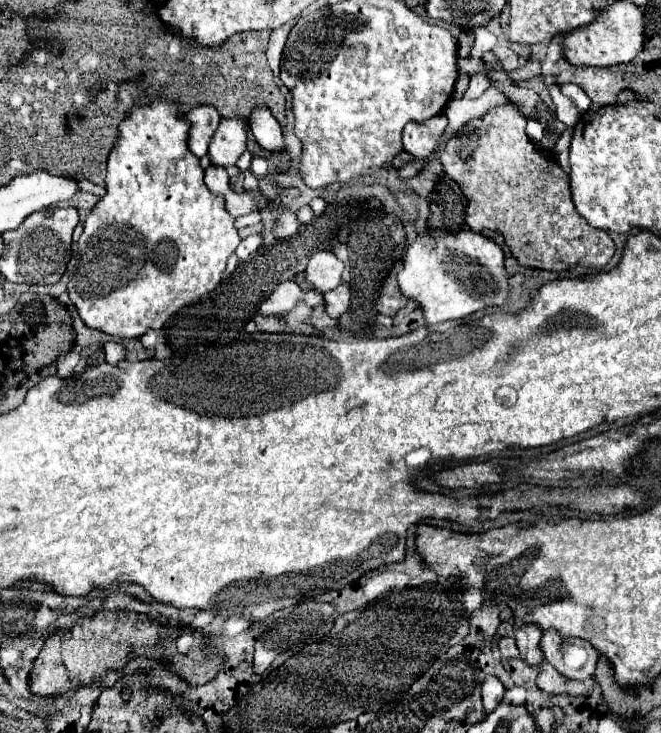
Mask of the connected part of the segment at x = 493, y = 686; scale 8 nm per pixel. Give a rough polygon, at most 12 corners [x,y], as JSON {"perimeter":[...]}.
{"perimeter":[[493,675],[483,683],[483,709],[495,711],[501,703],[505,687]]}

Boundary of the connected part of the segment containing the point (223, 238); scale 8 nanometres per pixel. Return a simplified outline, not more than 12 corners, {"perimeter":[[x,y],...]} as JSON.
{"perimeter":[[169,101],[133,107],[67,283],[161,329],[241,239]]}

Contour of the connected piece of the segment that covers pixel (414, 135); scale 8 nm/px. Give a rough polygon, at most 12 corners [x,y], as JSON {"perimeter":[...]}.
{"perimeter":[[437,115],[403,129],[405,151],[427,159],[439,145],[447,117]]}

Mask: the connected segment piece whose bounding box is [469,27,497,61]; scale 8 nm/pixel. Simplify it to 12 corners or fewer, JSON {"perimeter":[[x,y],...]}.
{"perimeter":[[485,27],[475,29],[469,57],[481,61],[497,38]]}

